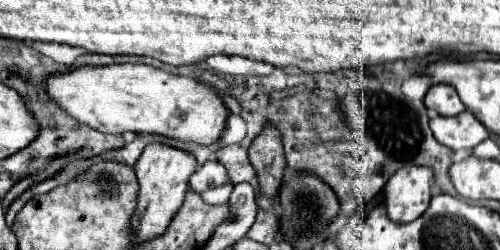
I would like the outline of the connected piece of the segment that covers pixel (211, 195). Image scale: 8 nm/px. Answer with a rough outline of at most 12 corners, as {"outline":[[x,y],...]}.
{"outline":[[232,183],[204,191],[202,199],[220,205],[230,199]]}

